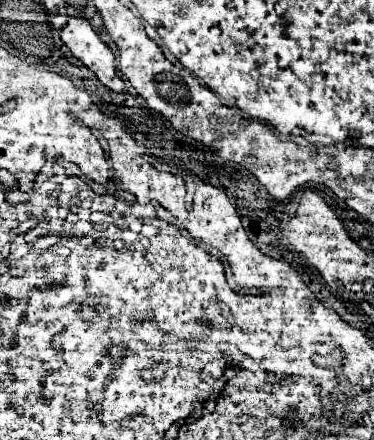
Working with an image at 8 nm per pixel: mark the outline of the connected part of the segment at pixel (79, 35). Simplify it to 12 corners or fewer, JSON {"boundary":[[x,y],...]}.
{"boundary":[[69,18],[63,44],[103,86],[123,92],[115,54],[83,18]]}

